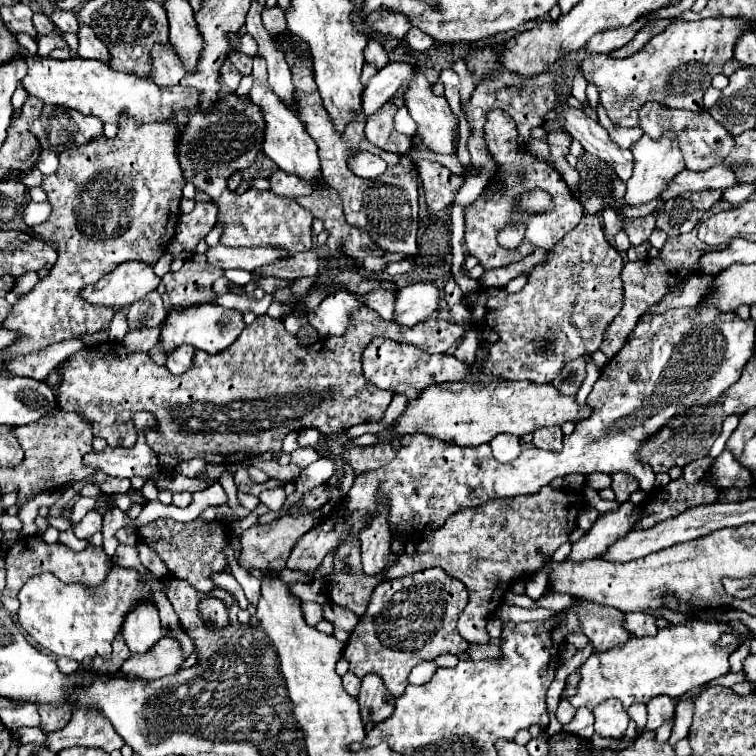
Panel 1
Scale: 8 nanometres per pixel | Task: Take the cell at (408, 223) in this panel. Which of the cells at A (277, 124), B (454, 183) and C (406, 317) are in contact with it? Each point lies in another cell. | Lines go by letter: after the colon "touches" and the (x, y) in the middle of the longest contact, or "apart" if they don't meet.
A: touches (317, 150)
B: touches (417, 173)
C: apart

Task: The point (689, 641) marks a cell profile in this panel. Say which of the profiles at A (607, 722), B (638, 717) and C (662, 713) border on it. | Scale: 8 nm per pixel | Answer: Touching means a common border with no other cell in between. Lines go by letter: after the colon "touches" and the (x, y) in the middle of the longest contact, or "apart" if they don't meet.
A: touches (611, 698)
B: touches (637, 703)
C: touches (659, 695)

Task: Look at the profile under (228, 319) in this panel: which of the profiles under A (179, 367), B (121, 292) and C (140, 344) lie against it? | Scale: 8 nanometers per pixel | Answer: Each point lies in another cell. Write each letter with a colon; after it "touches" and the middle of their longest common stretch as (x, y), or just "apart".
A: touches (181, 345)
B: apart
C: touches (159, 334)

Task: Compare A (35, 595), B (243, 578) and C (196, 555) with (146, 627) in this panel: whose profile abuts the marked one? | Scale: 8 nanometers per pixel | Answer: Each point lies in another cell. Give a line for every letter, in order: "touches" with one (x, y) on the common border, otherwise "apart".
A: touches (130, 609)
B: apart
C: apart

